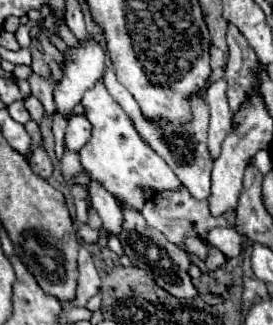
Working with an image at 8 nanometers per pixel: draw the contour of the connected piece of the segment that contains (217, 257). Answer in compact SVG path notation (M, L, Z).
M211 248L211 254L209 254L209 258L207 258L207 262L199 262L197 258L191 258L191 262L193 264L197 264L203 272L209 272L209 270L215 270L215 268L219 268L219 266L223 266L225 264L225 254L221 252L221 250L217 250L217 248Z

